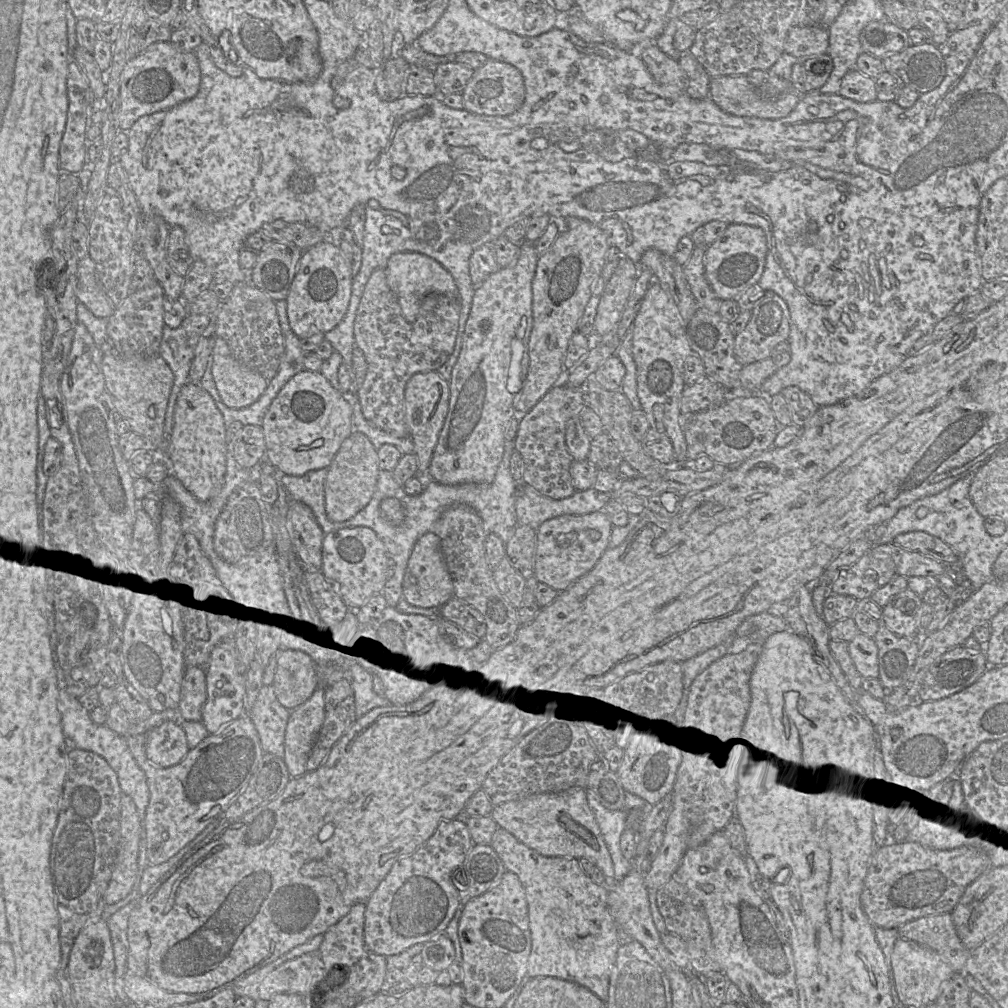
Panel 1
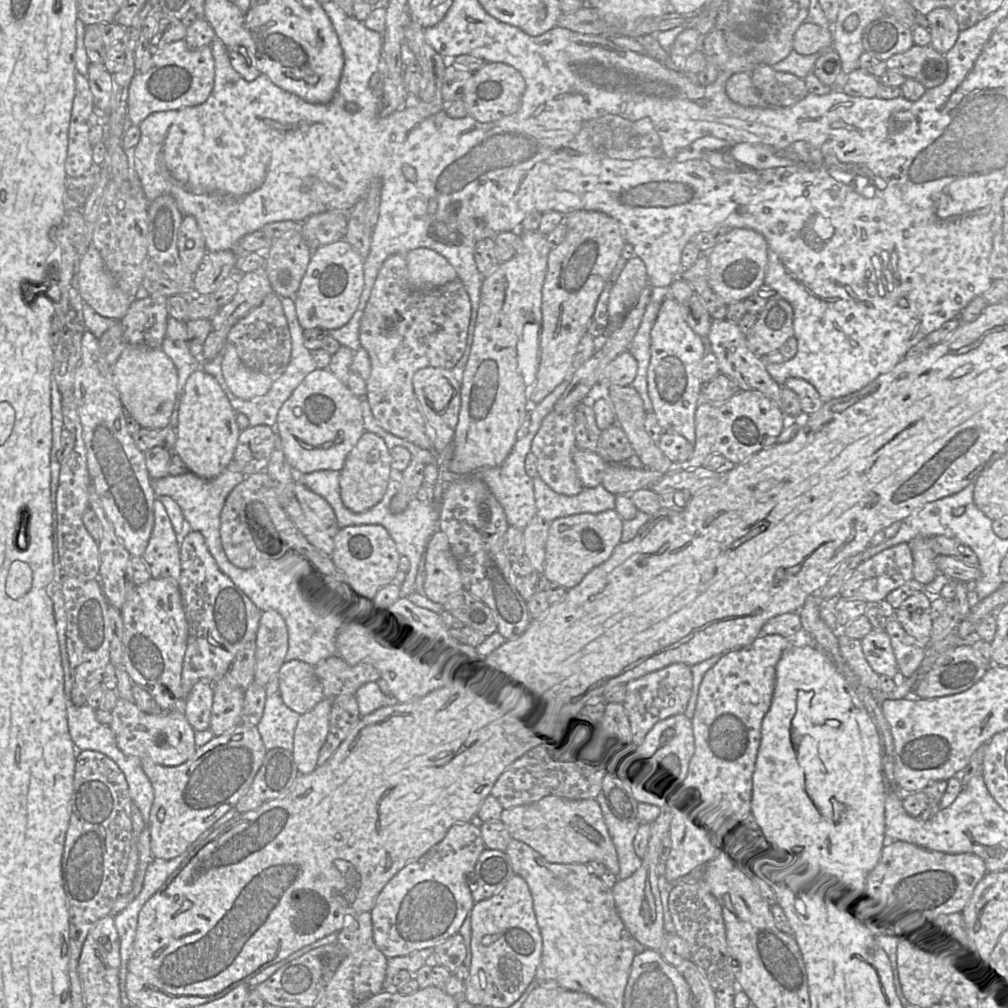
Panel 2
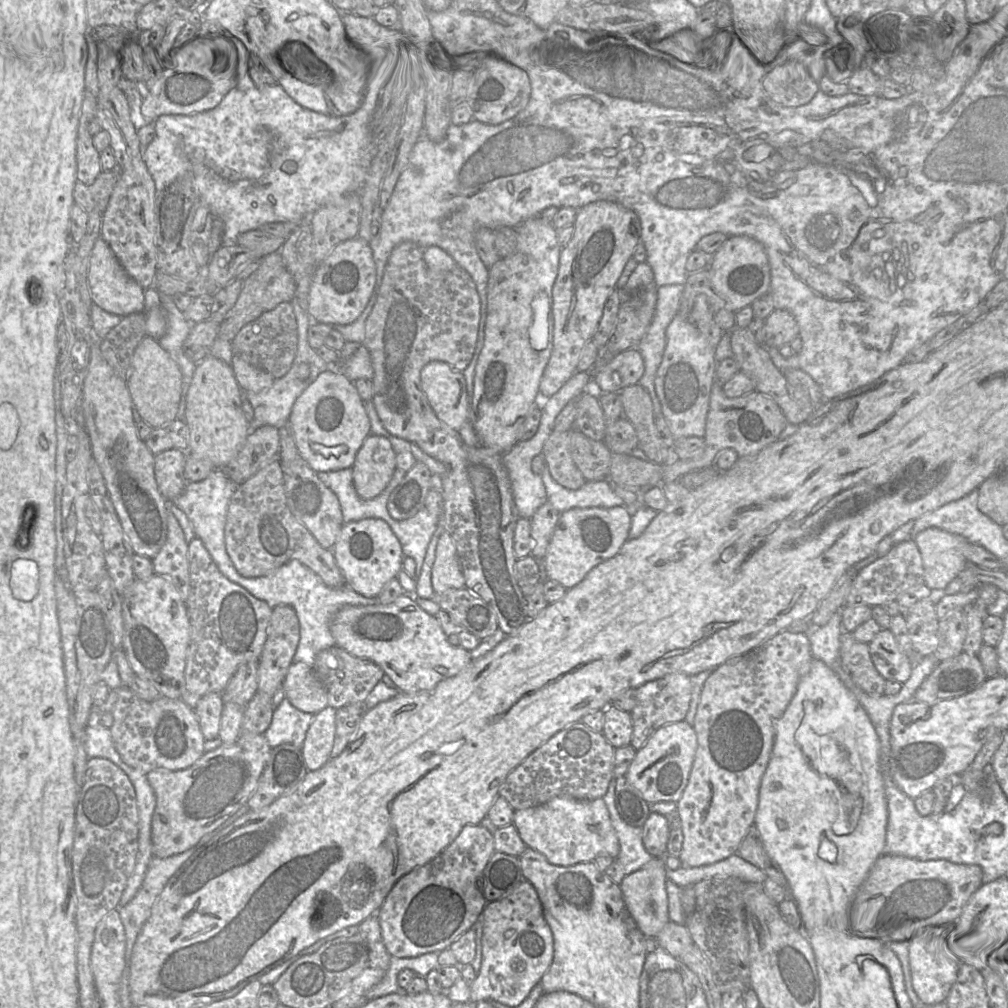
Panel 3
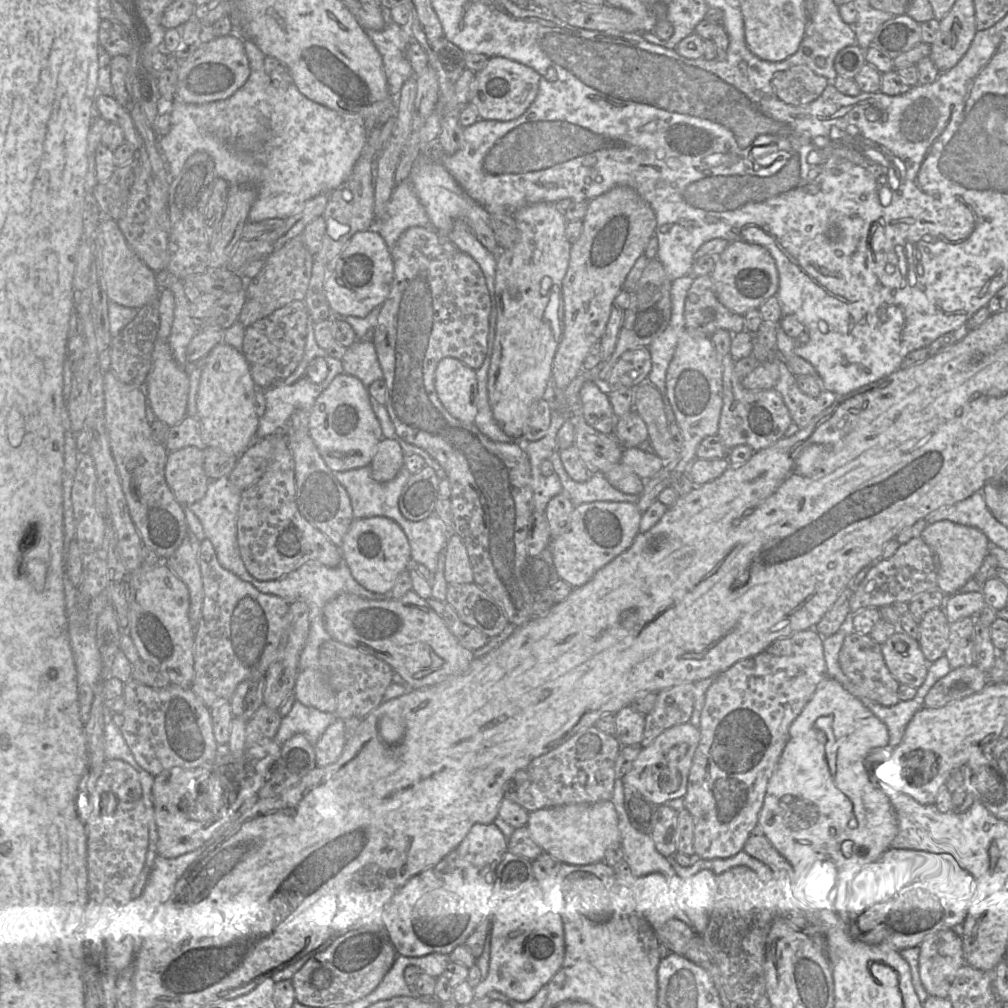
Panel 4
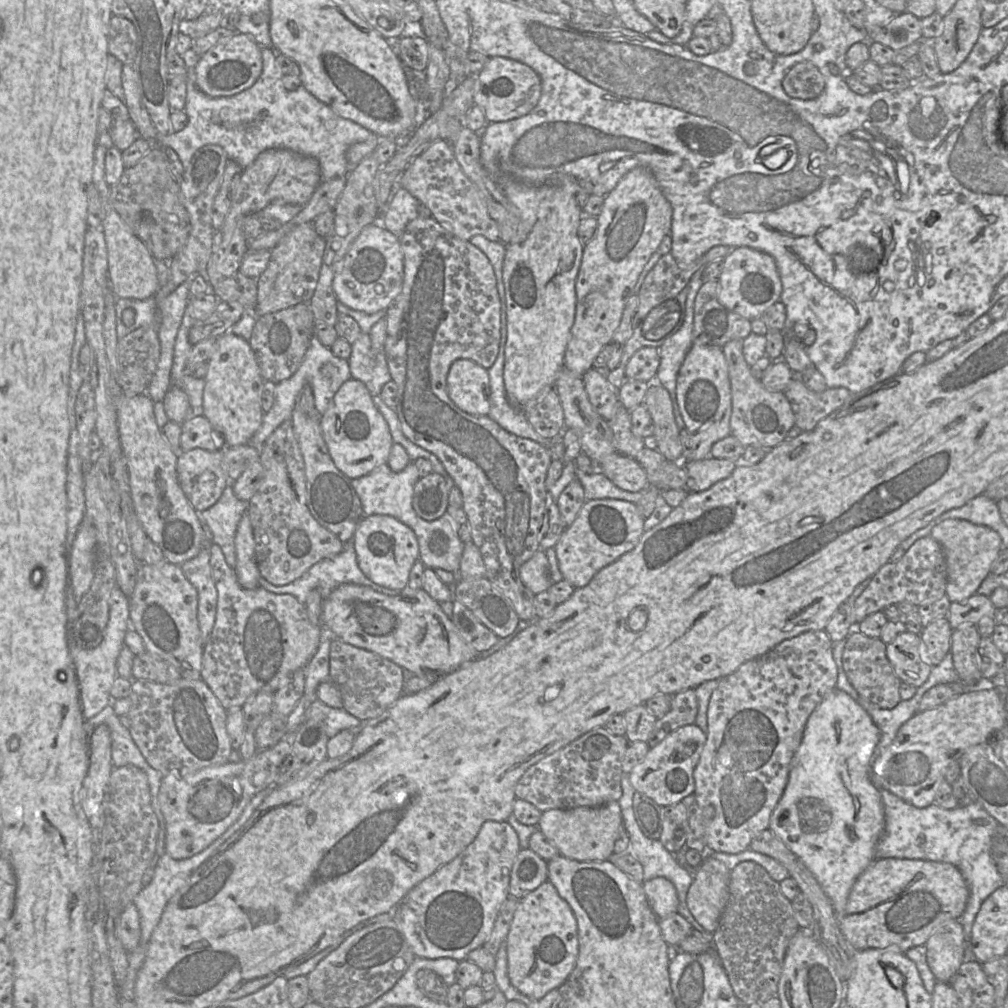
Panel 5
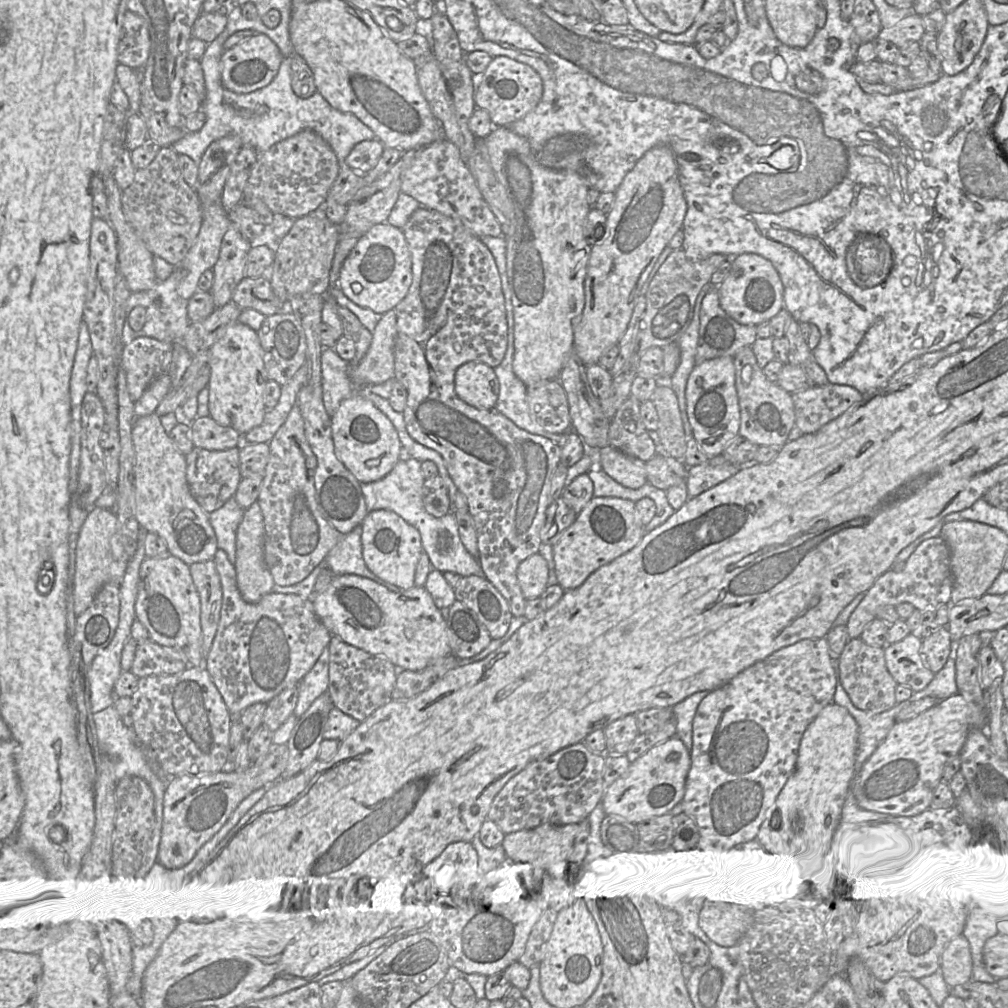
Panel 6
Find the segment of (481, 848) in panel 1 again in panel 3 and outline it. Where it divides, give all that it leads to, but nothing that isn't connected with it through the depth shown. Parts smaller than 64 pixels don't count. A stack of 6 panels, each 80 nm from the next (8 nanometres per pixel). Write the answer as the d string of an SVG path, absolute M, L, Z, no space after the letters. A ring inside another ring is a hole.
M495 851L483 872L481 889L490 902L509 894L524 880L518 856Z

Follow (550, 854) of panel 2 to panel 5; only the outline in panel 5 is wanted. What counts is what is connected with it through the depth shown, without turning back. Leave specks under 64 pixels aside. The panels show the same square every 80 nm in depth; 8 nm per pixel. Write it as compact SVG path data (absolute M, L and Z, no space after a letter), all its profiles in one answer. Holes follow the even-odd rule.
M617 801L599 806L582 806L569 809L551 809L542 812L538 829L545 838L558 850L561 856L577 861L603 861L613 853L615 841L621 833L622 815Z

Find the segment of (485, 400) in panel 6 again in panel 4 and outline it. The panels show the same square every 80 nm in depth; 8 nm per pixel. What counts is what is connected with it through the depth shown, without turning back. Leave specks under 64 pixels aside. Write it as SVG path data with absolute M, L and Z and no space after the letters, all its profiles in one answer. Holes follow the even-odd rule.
M454 358L442 359L435 371L435 389L444 408L455 418L472 423L477 415L476 370Z

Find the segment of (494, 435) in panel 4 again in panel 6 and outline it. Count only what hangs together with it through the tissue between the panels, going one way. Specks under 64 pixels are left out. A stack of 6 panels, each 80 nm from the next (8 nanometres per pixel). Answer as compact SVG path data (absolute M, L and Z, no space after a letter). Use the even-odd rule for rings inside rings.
M508 335L508 346L501 363L494 368L499 380L499 395L495 409L509 418L516 426L535 435L546 437L563 446L566 433L554 434L544 430L531 416L527 405L527 386L513 371L514 335Z

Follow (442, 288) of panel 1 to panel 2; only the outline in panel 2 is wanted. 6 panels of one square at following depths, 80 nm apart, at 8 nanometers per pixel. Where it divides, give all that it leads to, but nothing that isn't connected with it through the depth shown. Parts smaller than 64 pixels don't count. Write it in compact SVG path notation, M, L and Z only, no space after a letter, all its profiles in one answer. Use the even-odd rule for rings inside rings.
M429 248L405 253L410 283L419 289L433 289L458 279L456 270L445 257Z

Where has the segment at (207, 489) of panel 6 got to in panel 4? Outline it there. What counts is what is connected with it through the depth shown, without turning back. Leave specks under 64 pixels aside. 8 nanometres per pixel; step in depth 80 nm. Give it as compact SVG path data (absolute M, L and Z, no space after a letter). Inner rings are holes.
M185 447L168 453L165 479L176 500L183 506L200 501L211 479L204 470L204 449Z

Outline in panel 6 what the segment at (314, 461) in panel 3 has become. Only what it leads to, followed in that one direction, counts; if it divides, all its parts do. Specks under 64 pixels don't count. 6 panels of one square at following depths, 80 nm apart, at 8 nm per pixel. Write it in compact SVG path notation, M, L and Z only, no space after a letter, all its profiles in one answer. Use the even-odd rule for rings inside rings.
M363 390L356 392L343 400L334 415L331 416L331 430L335 454L343 465L360 483L371 483L387 476L399 461L402 444L391 421L368 399L363 396Z

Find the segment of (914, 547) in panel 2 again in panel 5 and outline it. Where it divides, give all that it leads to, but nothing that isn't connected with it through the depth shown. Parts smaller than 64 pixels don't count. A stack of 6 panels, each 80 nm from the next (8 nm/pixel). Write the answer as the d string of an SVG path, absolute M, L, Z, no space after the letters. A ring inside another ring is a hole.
M948 519L940 522L931 530L929 536L940 544L944 552L947 565L946 596L951 602L962 602L972 595L977 594L979 587L991 573L993 562L1004 548L1002 539L995 530L961 519Z

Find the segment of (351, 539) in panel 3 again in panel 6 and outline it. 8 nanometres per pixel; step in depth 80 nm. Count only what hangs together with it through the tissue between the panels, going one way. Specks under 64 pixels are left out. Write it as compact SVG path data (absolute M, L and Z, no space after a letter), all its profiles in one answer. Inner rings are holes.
M392 511L368 512L363 519L362 556L368 569L382 580L402 589L415 586L415 571L423 552L420 532Z

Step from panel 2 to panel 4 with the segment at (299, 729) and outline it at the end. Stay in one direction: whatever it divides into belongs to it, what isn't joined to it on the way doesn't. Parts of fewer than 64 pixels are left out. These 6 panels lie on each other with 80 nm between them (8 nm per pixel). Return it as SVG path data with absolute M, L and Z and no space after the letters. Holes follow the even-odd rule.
M338 717L314 744L316 767L323 767L337 761L346 745L344 722Z

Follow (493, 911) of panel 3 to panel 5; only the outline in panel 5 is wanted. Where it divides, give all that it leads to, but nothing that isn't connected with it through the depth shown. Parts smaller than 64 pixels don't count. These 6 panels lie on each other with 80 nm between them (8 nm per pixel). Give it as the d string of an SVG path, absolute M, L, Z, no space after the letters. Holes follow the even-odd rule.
M549 881L518 900L503 942L512 986L531 999L541 999L564 983L576 965L578 927L570 905Z

